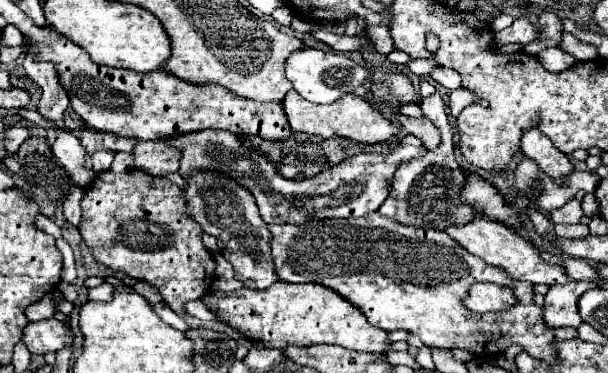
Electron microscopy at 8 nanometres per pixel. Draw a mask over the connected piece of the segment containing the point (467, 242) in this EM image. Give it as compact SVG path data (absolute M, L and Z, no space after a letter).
M475 218L471 224L449 226L449 228L445 228L445 232L449 232L449 236L453 240L461 242L461 246L467 248L471 254L479 256L481 260L489 262L491 266L499 266L499 268L507 270L511 274L511 278L515 278L515 280L527 280L531 284L547 284L547 286L573 282L573 278L567 276L563 266L545 262L541 258L539 248L531 240L519 236L515 230L507 228L501 222L485 222L483 218Z

